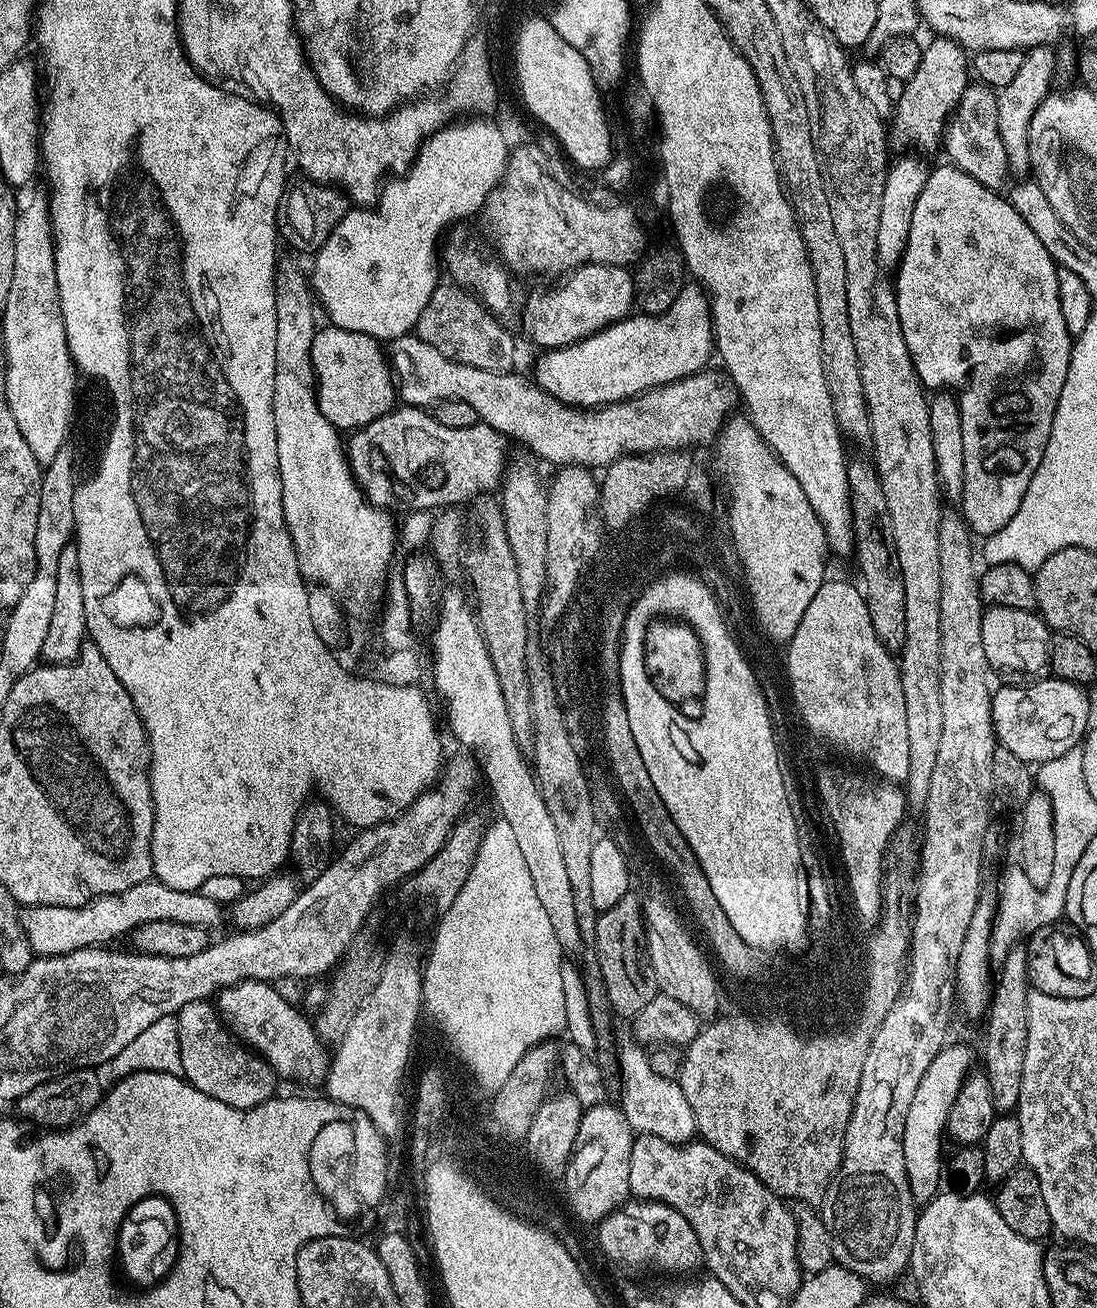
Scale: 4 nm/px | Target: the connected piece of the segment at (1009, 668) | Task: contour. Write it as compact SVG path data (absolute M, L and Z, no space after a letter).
M989 607L982 618L982 650L986 650L986 662L1009 685L1015 686L1047 677L1050 672L1050 650L1053 633L1035 611L1027 612L1017 608Z

